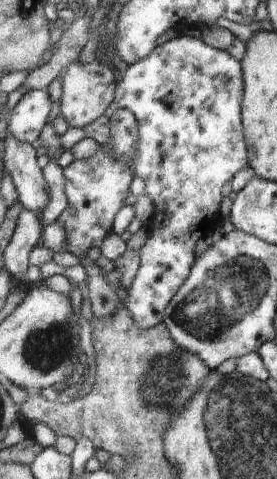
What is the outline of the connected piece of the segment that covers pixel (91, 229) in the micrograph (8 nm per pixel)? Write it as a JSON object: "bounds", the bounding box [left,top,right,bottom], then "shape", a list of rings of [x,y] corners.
{"bounds":[59,109,140,260],"shape":[[[129,109],[122,110],[113,117],[110,127],[114,139],[109,148],[102,147],[92,159],[75,160],[64,169],[70,207],[62,213],[59,221],[69,231],[70,252],[81,260],[93,247],[101,249],[113,233],[115,217],[126,206],[125,201],[131,193],[131,183],[136,175],[132,157],[136,156],[140,143],[140,124],[135,113]]]}

